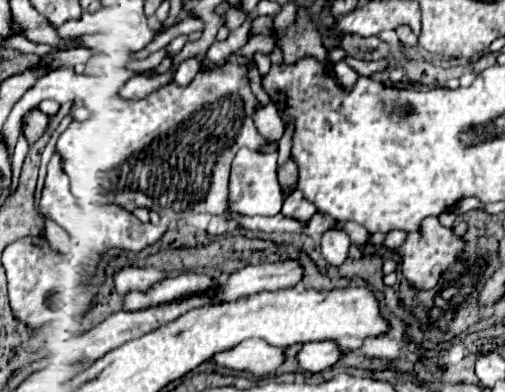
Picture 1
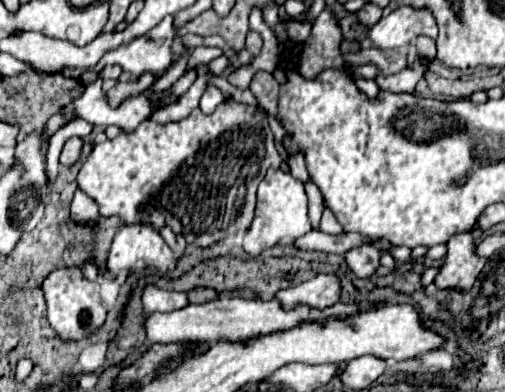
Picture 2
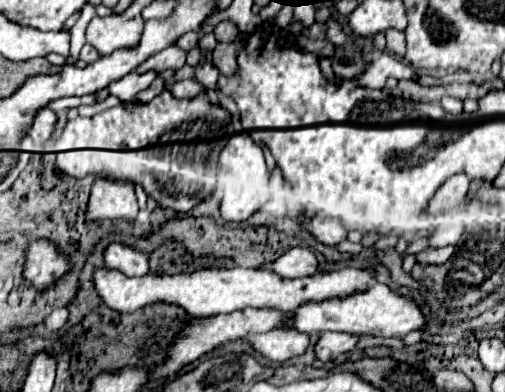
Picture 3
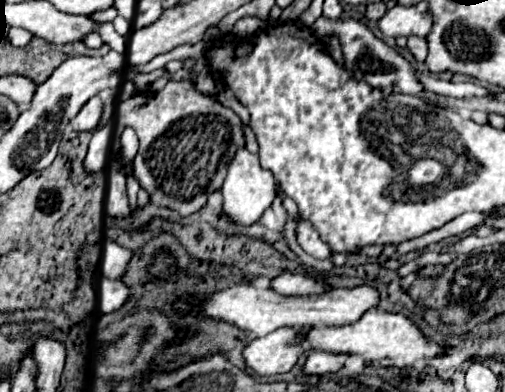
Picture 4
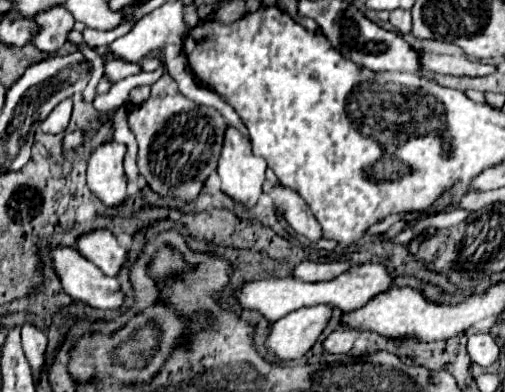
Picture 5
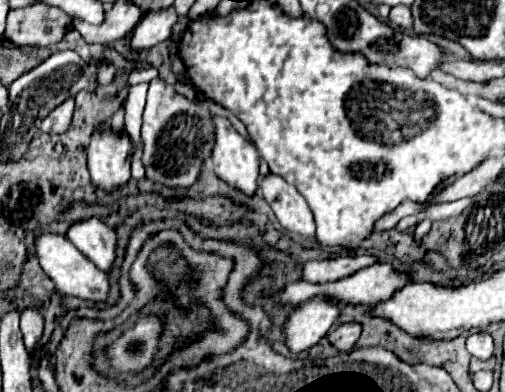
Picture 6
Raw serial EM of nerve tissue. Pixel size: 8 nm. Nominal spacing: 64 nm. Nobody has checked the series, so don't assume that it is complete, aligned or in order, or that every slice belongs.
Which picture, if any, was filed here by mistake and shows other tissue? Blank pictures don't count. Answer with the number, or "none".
none

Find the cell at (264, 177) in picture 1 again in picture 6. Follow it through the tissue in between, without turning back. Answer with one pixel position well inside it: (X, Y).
(237, 162)

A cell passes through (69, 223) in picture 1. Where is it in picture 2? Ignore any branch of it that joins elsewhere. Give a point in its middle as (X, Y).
(85, 211)

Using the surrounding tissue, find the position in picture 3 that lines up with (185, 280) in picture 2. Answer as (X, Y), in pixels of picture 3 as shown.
(157, 248)

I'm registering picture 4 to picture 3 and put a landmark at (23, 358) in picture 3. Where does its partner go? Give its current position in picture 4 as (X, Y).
(32, 357)

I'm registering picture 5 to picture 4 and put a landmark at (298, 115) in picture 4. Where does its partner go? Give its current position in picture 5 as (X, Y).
(288, 103)

